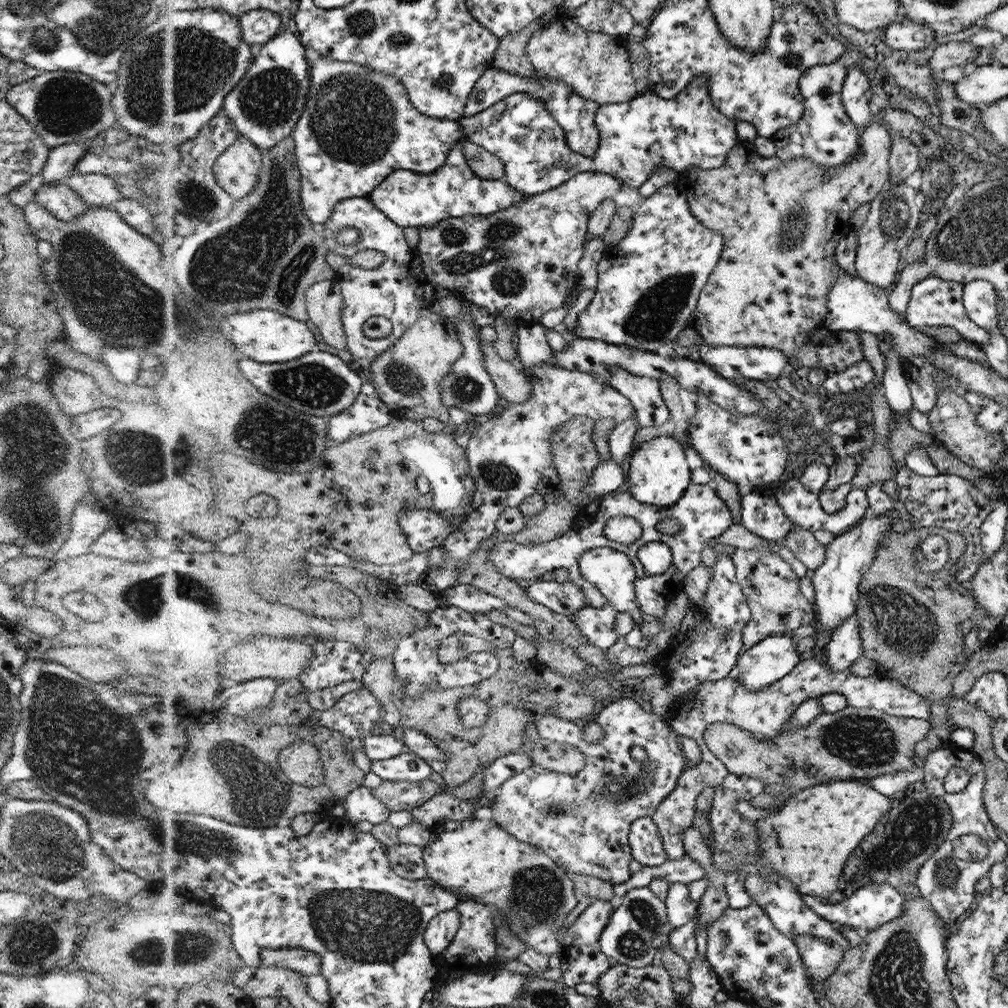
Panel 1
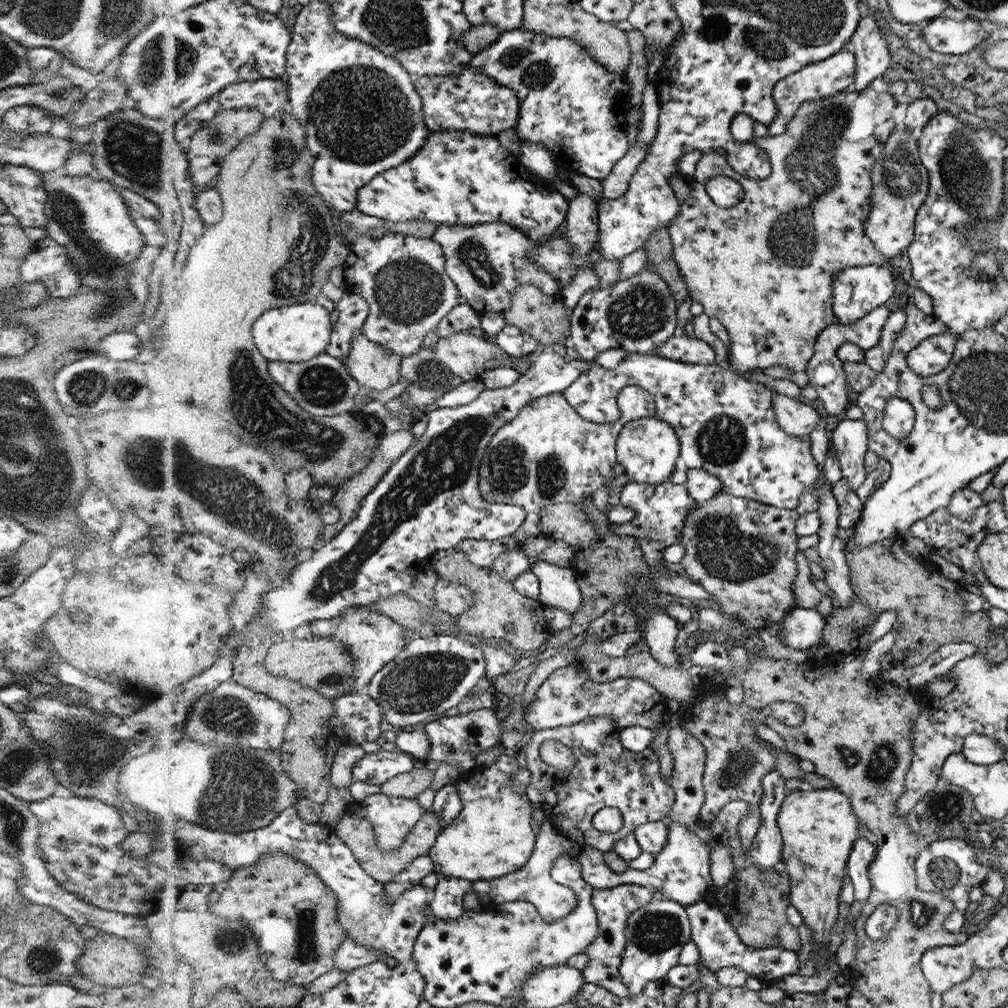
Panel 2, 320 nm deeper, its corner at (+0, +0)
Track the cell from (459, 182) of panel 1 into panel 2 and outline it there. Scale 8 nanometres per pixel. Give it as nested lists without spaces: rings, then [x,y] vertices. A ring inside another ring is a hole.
[[[465,130],[430,131],[426,145],[406,164],[398,169],[379,174],[359,194],[358,210],[380,221],[389,219],[410,222],[422,219],[449,225],[475,225],[487,222],[507,222],[523,230],[528,238],[541,240],[551,236],[567,218],[570,202],[562,196],[554,184],[528,170],[519,157],[510,153],[494,135],[481,135]]]

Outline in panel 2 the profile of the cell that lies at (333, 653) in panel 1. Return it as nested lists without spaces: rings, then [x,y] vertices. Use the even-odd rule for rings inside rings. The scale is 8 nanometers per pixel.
[[[357,605],[349,609],[342,614],[342,617],[314,622],[312,631],[316,635],[331,637],[349,646],[355,661],[358,662],[356,665],[356,680],[354,686],[352,686],[354,693],[367,690],[374,677],[385,666],[396,660],[410,643],[406,638],[406,627],[403,624],[396,622],[387,614],[374,611],[370,607],[363,605]]]

